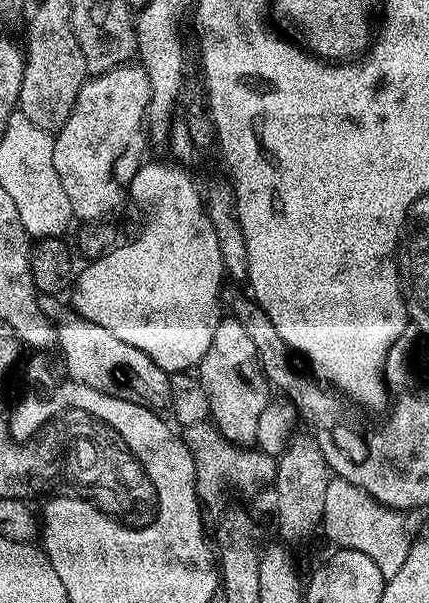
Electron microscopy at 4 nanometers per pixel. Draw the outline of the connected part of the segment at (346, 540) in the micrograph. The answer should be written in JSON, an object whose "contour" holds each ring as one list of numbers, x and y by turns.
{"contour":[[336,476,330,479,324,501,323,531,335,544,334,547,370,556,386,581,393,578,407,560,411,537,409,538,406,518,408,517,402,511,379,504,369,494,351,485,347,479]]}

